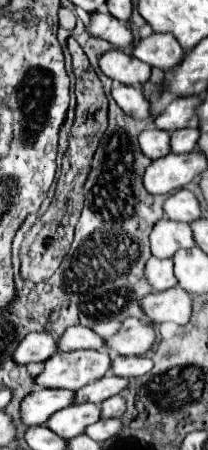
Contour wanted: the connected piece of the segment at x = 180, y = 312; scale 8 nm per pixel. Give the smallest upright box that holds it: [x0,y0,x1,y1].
[142,288,192,324]

